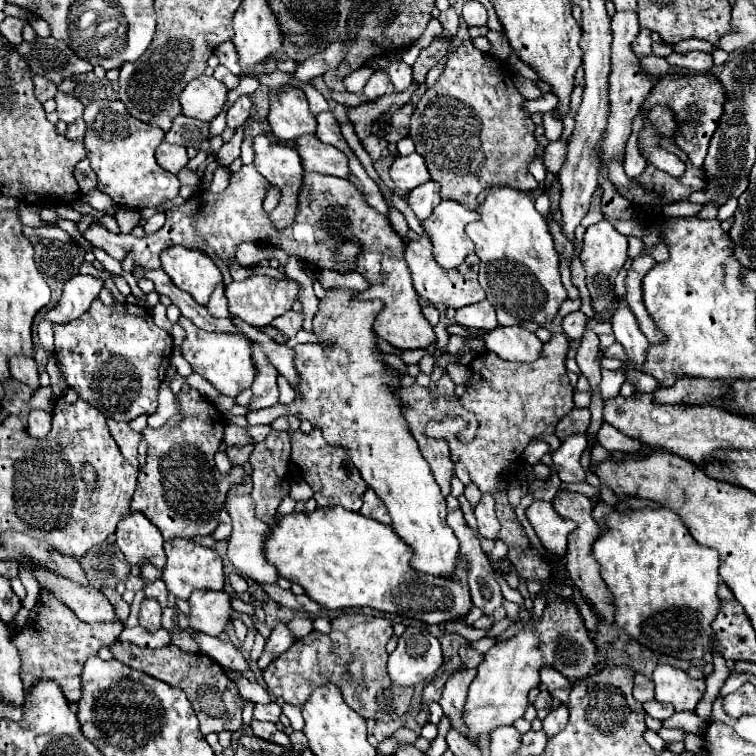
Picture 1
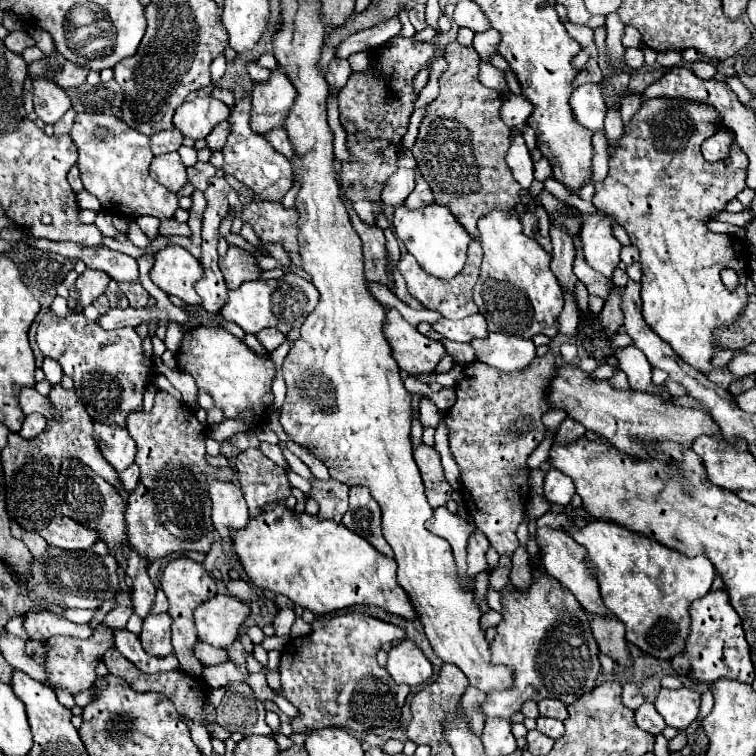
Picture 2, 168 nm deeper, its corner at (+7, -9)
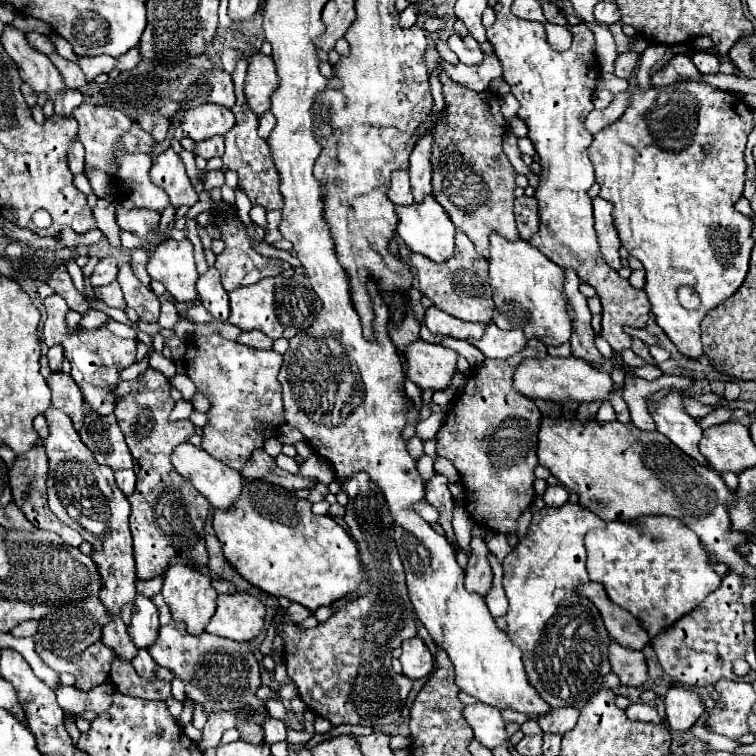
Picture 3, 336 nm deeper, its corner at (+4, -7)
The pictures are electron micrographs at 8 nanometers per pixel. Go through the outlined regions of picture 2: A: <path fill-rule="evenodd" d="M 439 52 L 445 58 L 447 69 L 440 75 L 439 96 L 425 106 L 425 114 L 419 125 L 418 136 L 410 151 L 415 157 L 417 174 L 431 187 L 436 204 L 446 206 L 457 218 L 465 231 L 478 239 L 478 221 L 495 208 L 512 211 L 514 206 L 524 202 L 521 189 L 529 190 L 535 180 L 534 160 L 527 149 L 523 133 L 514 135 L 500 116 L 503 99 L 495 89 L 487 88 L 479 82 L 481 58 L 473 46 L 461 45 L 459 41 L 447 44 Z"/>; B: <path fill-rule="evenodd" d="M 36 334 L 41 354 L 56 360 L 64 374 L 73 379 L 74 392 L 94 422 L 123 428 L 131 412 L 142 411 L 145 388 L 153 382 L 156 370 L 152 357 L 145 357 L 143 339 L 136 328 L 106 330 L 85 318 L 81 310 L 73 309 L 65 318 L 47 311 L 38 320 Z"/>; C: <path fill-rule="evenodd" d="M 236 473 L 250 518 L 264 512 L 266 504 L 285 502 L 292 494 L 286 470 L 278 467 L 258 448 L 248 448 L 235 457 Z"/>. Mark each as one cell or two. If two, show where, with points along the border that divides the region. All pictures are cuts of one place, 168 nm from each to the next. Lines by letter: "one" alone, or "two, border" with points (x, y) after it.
A: two, border (513, 134), (506, 152), (505, 161), (514, 179), (522, 187)
B: one
C: one

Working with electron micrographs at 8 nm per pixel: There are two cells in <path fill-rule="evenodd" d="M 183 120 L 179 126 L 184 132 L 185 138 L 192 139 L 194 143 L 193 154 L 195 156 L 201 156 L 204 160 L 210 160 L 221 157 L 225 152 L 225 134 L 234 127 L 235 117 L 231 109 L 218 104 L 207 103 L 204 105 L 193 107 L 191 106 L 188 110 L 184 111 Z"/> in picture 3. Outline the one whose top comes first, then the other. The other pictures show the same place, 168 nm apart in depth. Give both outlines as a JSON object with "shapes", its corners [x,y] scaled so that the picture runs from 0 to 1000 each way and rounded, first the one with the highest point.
{"shapes":[[[[279,136],[253,140],[243,147],[242,155],[237,167],[243,175],[242,180],[254,184],[258,189],[283,180],[296,181],[311,163],[306,144]]],[[[283,180],[282,183],[275,183],[275,185],[266,185],[262,189],[257,189],[255,204],[266,206],[274,213],[279,209],[286,209],[286,206],[295,206],[296,201],[298,185],[295,181]]]]}

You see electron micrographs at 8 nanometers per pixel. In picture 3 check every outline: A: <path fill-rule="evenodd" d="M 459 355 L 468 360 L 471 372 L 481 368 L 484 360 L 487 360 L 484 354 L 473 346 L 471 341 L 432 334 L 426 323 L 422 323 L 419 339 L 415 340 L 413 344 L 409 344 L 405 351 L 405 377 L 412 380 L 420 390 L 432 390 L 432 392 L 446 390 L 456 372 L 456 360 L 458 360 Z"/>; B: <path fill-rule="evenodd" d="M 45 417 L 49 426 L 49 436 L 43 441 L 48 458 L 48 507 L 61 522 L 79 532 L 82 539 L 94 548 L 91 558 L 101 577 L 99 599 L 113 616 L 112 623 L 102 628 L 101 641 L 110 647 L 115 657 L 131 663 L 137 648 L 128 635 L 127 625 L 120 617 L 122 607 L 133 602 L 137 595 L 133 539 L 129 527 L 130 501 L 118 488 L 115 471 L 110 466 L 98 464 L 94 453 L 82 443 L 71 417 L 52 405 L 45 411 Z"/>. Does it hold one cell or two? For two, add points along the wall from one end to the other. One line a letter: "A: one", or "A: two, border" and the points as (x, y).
A: two, border (419, 339), (444, 345), (454, 349), (459, 354)
B: one

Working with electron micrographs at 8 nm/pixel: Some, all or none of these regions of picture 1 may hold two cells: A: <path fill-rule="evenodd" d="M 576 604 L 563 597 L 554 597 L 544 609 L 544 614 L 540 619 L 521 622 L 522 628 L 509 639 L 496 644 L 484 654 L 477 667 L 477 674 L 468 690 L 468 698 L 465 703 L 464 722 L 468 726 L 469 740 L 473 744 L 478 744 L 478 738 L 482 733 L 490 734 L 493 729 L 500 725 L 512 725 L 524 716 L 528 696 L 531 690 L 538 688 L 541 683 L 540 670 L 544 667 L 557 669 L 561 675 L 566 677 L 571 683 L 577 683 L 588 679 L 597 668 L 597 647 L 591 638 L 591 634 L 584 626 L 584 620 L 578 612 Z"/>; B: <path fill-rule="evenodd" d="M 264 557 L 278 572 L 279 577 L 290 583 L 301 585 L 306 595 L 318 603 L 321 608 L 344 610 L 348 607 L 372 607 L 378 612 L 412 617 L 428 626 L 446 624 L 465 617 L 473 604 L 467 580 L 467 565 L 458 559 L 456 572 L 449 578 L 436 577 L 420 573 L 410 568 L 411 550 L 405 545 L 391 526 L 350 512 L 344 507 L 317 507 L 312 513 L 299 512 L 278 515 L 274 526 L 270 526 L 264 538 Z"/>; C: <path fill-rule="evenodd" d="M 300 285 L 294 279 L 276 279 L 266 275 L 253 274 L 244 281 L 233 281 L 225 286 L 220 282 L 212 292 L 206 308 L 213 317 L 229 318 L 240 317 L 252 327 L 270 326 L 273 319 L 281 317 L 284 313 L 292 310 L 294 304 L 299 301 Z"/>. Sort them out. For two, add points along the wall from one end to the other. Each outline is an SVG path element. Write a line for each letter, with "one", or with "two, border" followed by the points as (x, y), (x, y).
A: one
B: one
C: two, border (225, 286), (224, 293), (229, 314)

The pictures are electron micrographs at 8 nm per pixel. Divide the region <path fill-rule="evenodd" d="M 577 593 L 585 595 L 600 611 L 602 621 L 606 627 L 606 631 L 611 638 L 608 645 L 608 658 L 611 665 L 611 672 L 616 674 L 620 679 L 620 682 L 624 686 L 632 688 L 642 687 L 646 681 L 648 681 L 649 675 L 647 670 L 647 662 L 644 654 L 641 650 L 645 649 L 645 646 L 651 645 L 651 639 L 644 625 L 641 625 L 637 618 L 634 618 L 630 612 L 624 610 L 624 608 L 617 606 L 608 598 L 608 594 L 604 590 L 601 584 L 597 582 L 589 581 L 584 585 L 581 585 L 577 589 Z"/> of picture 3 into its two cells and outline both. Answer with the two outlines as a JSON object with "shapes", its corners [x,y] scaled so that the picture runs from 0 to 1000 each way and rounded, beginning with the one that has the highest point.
{"shapes":[[[[779,769],[763,779],[763,784],[774,787],[794,808],[802,835],[812,849],[825,857],[848,861],[853,854],[861,853],[861,845],[852,827],[833,810],[816,802],[804,791],[804,786],[795,772]]],[[[808,847],[804,853],[808,889],[815,892],[825,907],[849,909],[857,901],[856,876],[848,861],[825,857]]]]}

